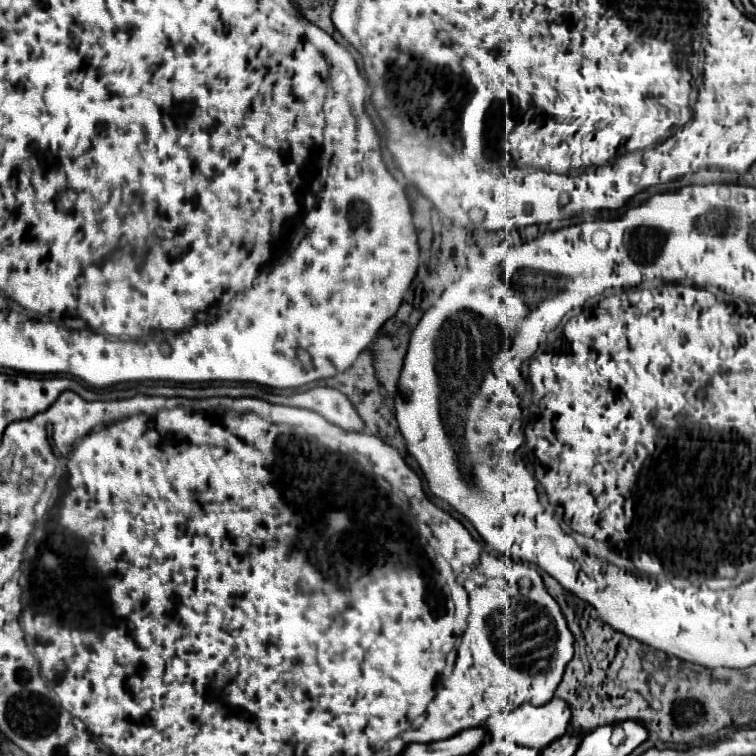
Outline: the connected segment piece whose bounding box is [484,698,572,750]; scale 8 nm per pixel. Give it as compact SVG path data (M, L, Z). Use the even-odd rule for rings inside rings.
M552 698L552 700L550 700L548 704L544 704L544 706L522 704L522 706L516 708L512 714L500 712L500 714L492 716L492 718L484 724L484 728L488 730L490 736L496 736L496 734L502 732L504 738L518 738L518 744L542 750L544 746L548 746L552 740L560 738L560 736L568 730L570 718L572 718L570 706L568 706L562 698Z

